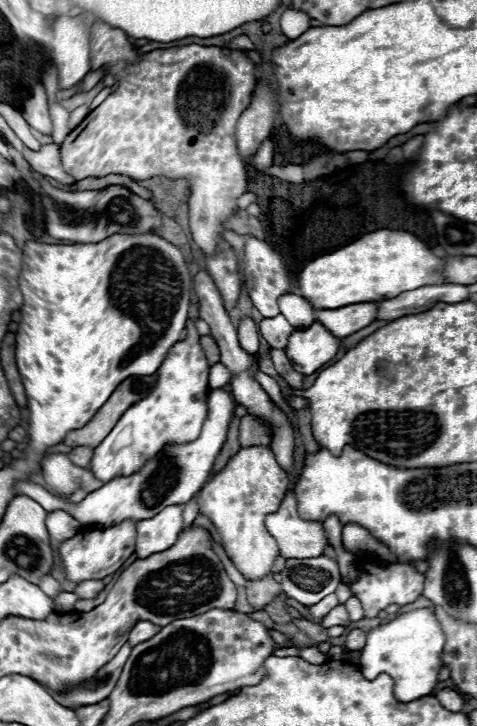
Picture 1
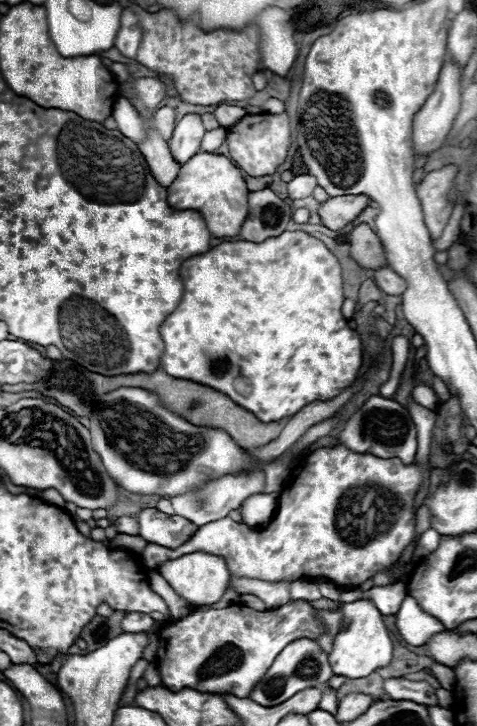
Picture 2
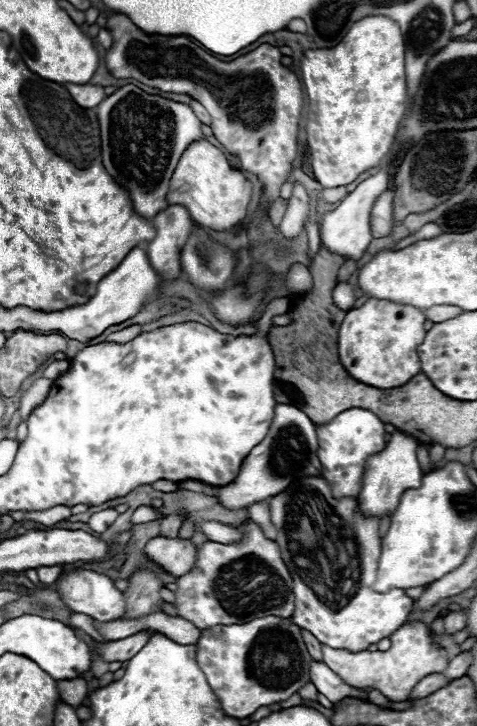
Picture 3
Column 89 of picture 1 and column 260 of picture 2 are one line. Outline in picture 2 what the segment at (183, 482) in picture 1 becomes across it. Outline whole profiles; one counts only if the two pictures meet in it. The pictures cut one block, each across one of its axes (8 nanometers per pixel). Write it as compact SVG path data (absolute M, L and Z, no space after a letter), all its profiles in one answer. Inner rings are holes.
M272 492L272 494L256 494L256 496L250 496L242 506L242 518L248 526L256 528L264 522L268 522L276 508L278 508L278 496L280 492Z

